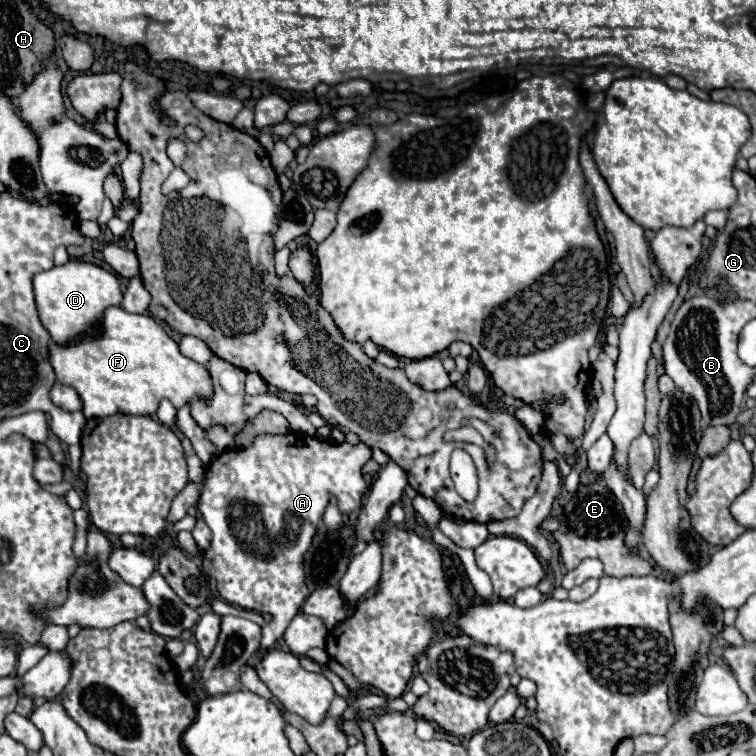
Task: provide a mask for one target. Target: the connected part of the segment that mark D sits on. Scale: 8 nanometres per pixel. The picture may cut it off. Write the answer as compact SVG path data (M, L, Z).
M69 260L63 266L37 274L33 286L41 324L47 328L57 346L67 346L85 334L99 334L103 312L109 306L119 306L123 298L115 274L79 260Z

